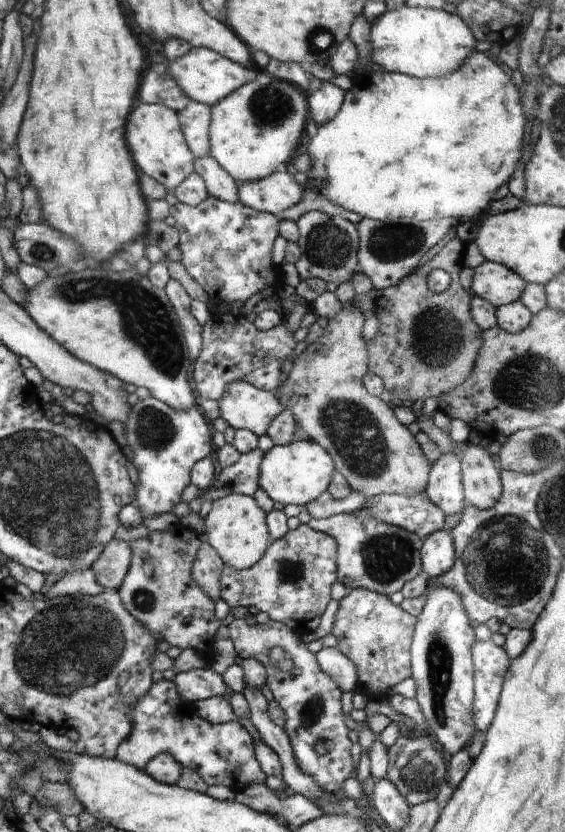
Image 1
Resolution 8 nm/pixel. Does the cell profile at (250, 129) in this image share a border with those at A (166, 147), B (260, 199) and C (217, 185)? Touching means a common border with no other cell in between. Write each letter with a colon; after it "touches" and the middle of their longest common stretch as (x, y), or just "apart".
A: apart
B: touches (255, 180)
C: touches (224, 168)

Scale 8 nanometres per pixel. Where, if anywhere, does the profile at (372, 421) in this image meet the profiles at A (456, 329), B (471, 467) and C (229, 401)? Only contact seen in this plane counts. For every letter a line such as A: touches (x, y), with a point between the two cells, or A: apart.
A: touches (368, 356)
B: apart
C: touches (278, 400)

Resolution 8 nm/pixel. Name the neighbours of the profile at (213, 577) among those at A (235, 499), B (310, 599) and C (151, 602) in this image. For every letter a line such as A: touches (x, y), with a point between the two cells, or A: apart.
A: touches (215, 550)
B: touches (218, 581)
C: touches (193, 576)

